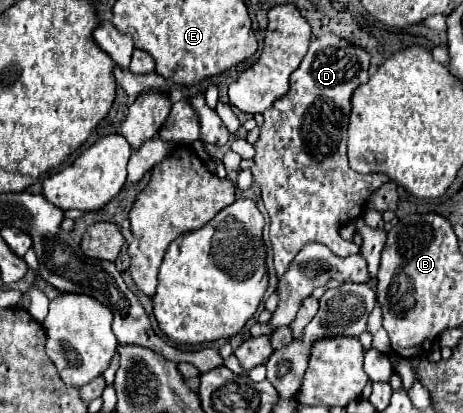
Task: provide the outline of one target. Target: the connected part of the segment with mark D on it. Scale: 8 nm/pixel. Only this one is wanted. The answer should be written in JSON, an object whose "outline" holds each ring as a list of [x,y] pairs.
{"outline":[[[315,37],[301,65],[291,73],[289,93],[281,97],[279,103],[275,103],[269,111],[263,113],[265,123],[261,125],[261,135],[255,141],[257,153],[253,157],[255,165],[251,167],[251,173],[261,187],[261,199],[269,213],[277,275],[283,275],[287,271],[287,265],[293,261],[293,257],[305,243],[323,243],[339,257],[359,253],[359,247],[355,243],[343,241],[339,237],[339,229],[345,223],[357,219],[365,211],[365,203],[373,189],[387,181],[387,175],[359,175],[347,165],[347,125],[351,113],[351,95],[359,85],[367,83],[369,59],[371,57],[365,49],[349,43],[343,37]]]}

